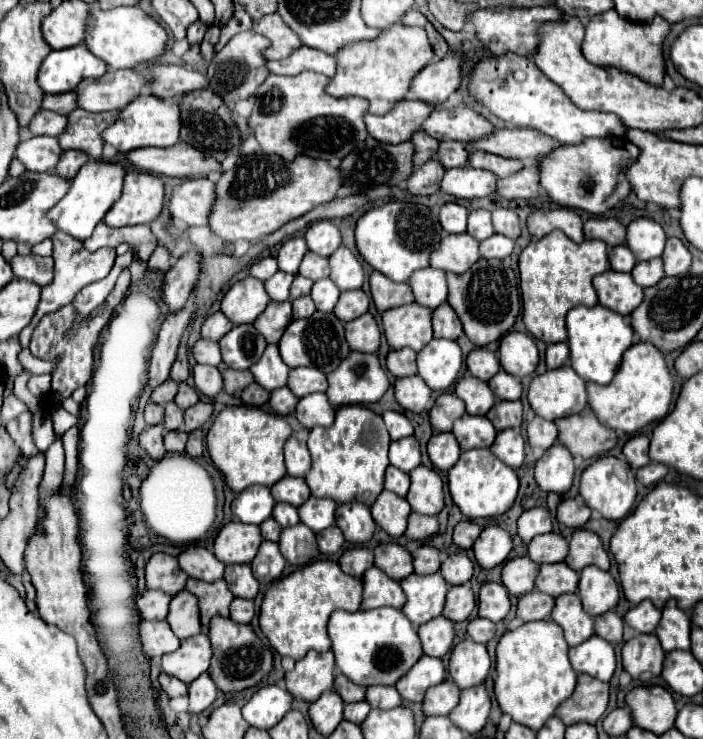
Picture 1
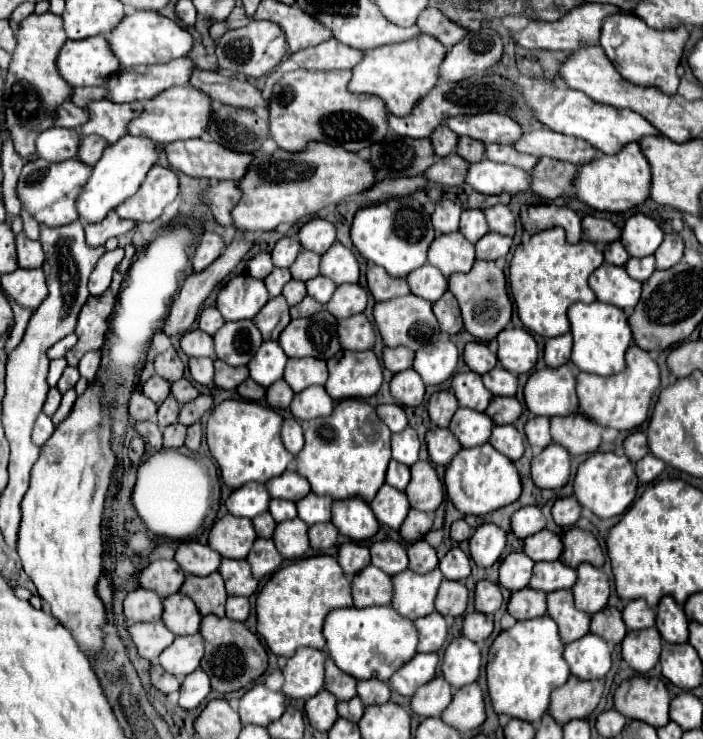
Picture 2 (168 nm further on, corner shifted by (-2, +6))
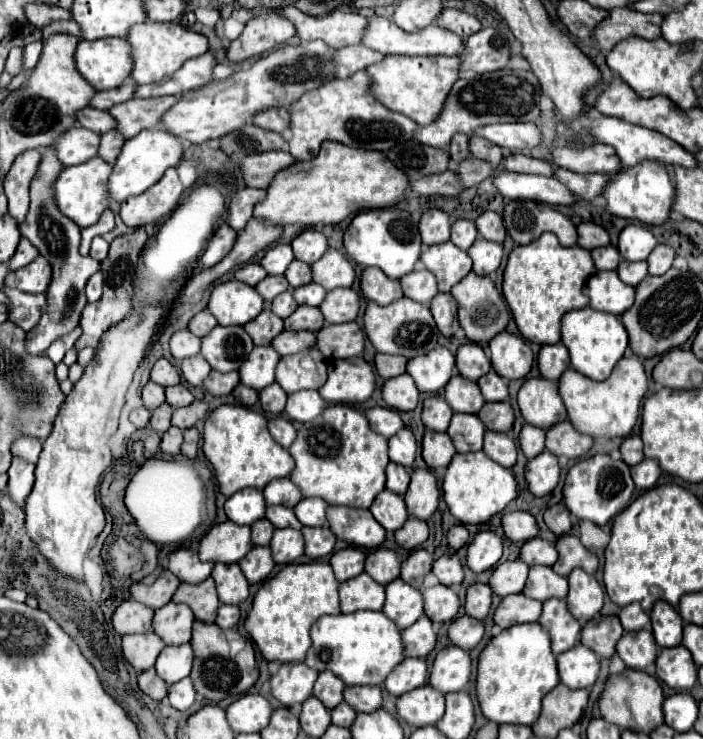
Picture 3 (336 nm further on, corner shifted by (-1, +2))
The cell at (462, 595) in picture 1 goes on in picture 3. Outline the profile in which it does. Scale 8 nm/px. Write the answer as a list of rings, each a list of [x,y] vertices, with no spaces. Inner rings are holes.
[[[437,584],[423,588],[423,604],[425,614],[431,618],[431,622],[451,622],[459,610],[459,596],[449,586]]]

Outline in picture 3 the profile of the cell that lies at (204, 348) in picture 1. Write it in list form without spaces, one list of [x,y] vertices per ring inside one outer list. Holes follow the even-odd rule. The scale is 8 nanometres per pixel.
[[[181,330],[171,336],[171,354],[177,362],[199,354],[199,350],[201,350],[201,338],[191,334],[189,330]]]

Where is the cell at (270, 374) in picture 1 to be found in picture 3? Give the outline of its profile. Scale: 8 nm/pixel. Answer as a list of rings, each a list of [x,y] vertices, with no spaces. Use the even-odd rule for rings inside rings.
[[[255,346],[249,354],[247,362],[239,368],[241,384],[251,386],[255,390],[263,390],[265,386],[275,382],[275,366],[279,362],[279,354],[271,346]]]

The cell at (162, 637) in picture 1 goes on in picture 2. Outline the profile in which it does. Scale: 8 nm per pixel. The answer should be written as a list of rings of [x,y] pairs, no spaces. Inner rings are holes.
[[[138,622],[128,628],[132,642],[138,648],[138,654],[142,658],[156,658],[160,652],[164,652],[172,642],[174,634],[164,626],[164,622]]]

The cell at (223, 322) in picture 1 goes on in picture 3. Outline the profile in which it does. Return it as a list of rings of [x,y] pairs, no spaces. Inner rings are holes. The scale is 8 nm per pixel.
[[[203,310],[203,312],[197,312],[197,314],[189,320],[189,326],[187,326],[187,328],[189,328],[195,336],[203,338],[203,336],[205,336],[207,332],[211,332],[215,326],[217,326],[215,316],[213,316],[211,312]]]

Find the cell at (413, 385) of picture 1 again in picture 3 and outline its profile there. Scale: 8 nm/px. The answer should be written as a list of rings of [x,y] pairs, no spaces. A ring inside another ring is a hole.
[[[401,374],[397,378],[389,378],[381,388],[383,400],[393,410],[415,410],[419,402],[419,390],[409,374]]]

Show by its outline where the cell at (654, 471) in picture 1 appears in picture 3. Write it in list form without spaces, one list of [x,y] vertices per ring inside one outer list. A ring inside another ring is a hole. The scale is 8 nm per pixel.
[[[643,460],[631,468],[631,476],[633,476],[635,486],[643,488],[643,490],[653,488],[655,482],[659,480],[659,474],[661,474],[661,470],[659,470],[657,460]]]

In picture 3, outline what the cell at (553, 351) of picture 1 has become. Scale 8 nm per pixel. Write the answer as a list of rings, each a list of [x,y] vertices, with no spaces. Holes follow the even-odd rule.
[[[559,342],[559,344],[551,344],[551,346],[543,346],[537,358],[539,364],[539,372],[543,378],[547,380],[559,380],[561,374],[569,368],[569,354],[567,348]]]

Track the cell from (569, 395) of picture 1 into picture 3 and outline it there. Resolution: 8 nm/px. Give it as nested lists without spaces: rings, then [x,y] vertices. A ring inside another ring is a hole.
[[[543,378],[525,380],[517,394],[517,404],[523,418],[531,426],[539,426],[543,430],[567,418],[567,410],[557,392],[557,384]]]

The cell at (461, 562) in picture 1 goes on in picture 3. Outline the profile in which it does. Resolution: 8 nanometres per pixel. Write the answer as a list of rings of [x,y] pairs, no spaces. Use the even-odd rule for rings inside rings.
[[[445,554],[439,560],[435,560],[433,564],[433,574],[439,578],[441,584],[445,586],[453,586],[453,584],[461,584],[463,580],[463,566],[457,558],[457,554]]]

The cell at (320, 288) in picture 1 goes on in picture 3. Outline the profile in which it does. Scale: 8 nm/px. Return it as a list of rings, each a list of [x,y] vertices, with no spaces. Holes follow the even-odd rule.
[[[309,282],[309,284],[299,286],[299,288],[293,290],[293,298],[295,298],[295,302],[299,306],[301,304],[305,304],[305,306],[319,306],[323,302],[325,294],[327,294],[327,290],[323,286],[319,286],[319,284],[315,284],[315,282]]]

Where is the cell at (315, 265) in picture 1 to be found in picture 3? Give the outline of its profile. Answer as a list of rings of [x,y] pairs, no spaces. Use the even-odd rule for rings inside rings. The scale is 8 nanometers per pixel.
[[[293,260],[291,266],[285,270],[285,278],[287,278],[291,288],[299,288],[299,286],[311,282],[311,268],[305,262]]]

